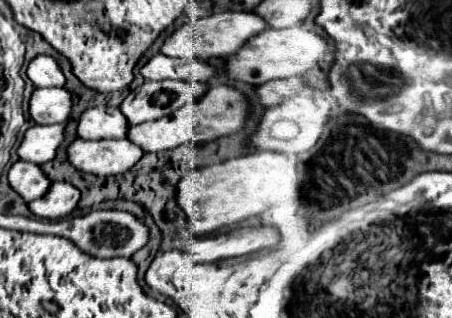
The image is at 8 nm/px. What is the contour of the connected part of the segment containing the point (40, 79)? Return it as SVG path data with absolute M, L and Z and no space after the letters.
M51 55L35 57L27 67L27 77L35 87L63 87L67 81L57 59Z

